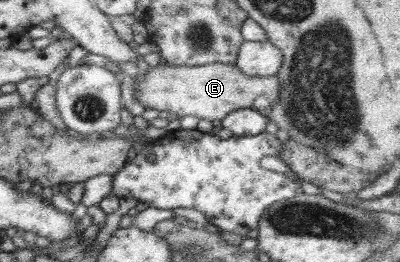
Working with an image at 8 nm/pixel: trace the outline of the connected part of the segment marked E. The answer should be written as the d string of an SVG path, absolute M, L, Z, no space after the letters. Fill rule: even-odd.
M159 63L155 67L141 67L141 73L134 78L135 98L146 109L156 108L180 117L192 115L210 121L222 120L226 114L241 108L251 108L268 117L273 104L281 98L278 88L282 88L282 85L277 74L250 76L242 73L240 67L224 63L203 64L198 67Z

